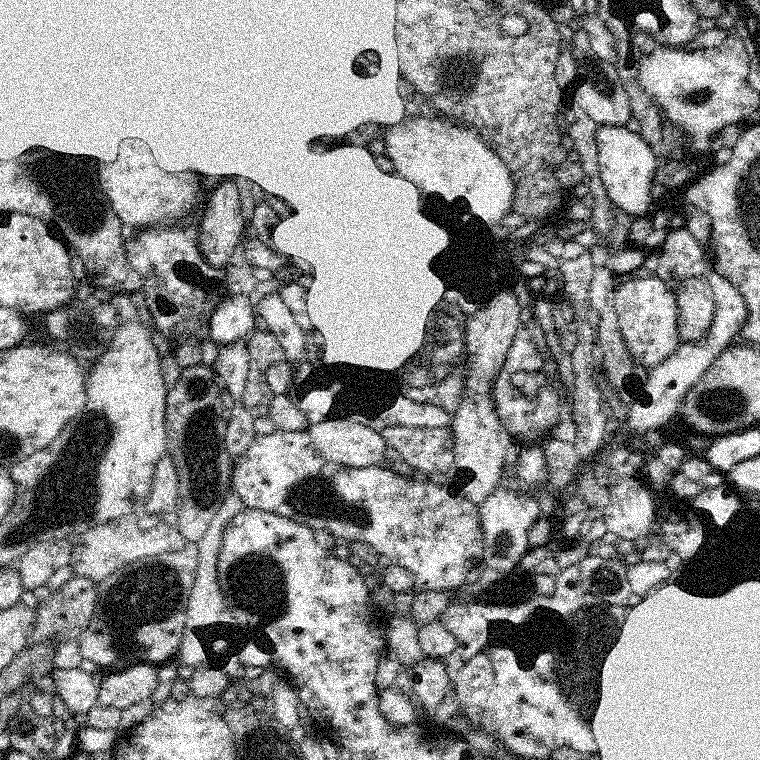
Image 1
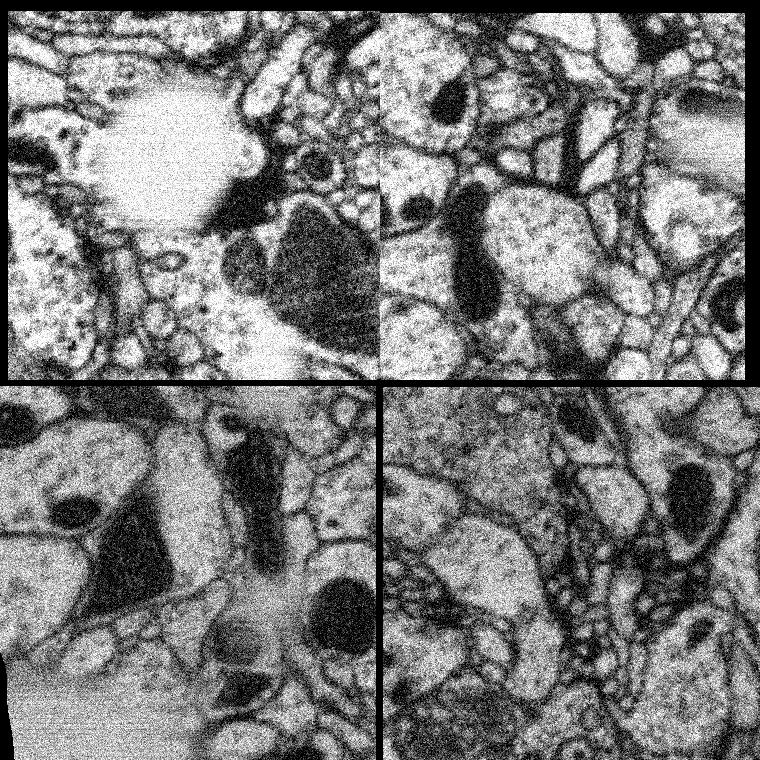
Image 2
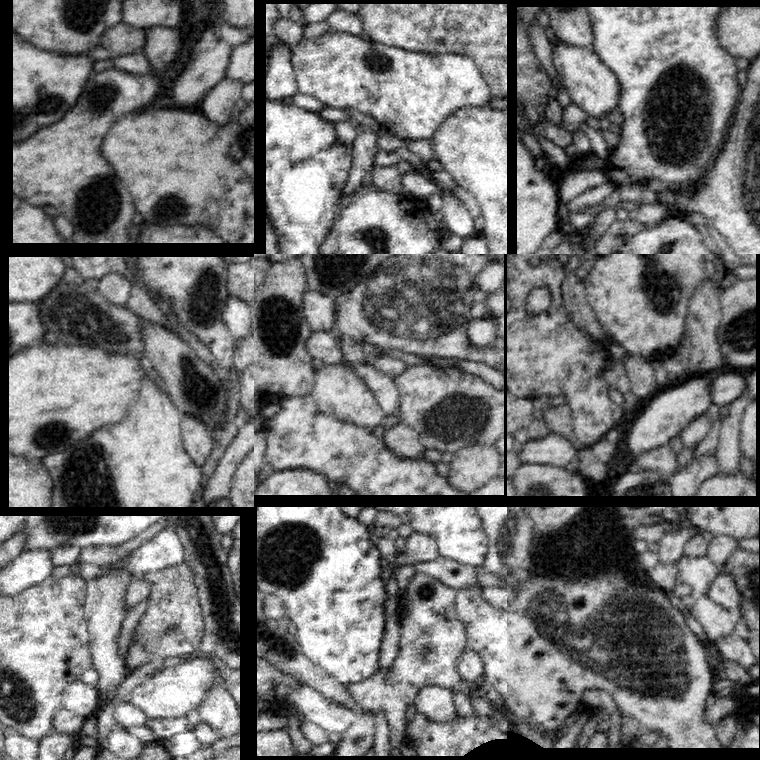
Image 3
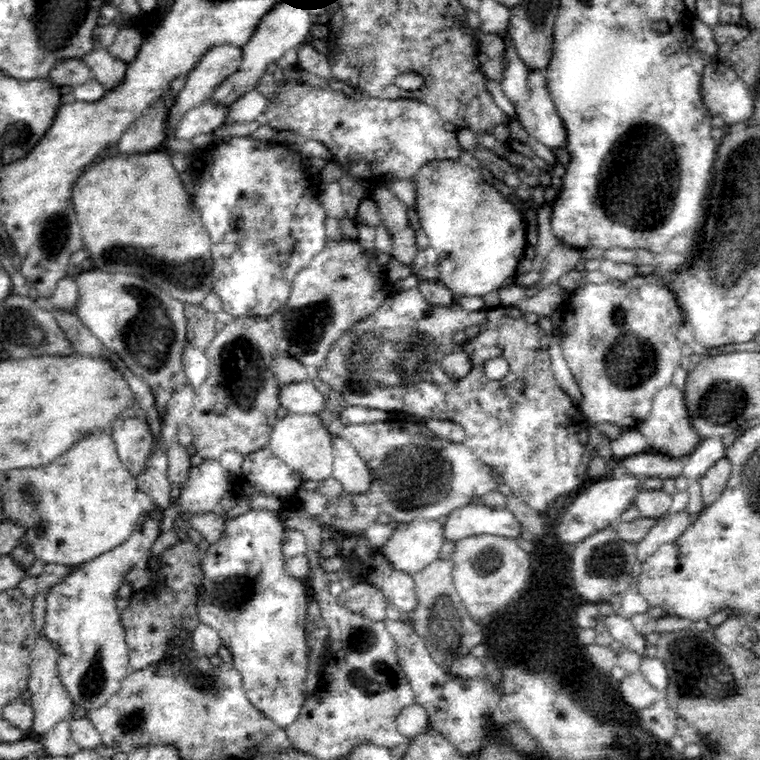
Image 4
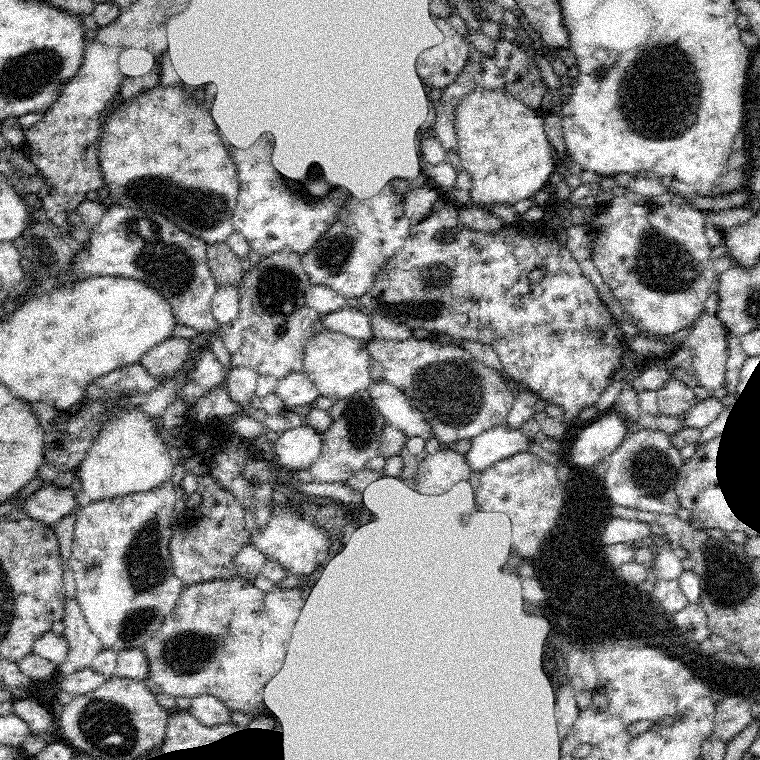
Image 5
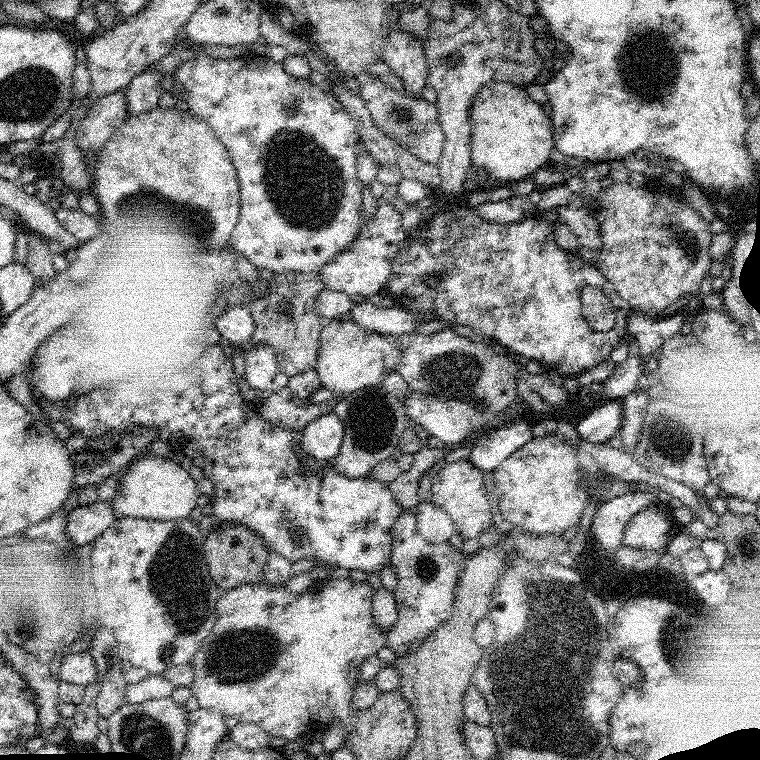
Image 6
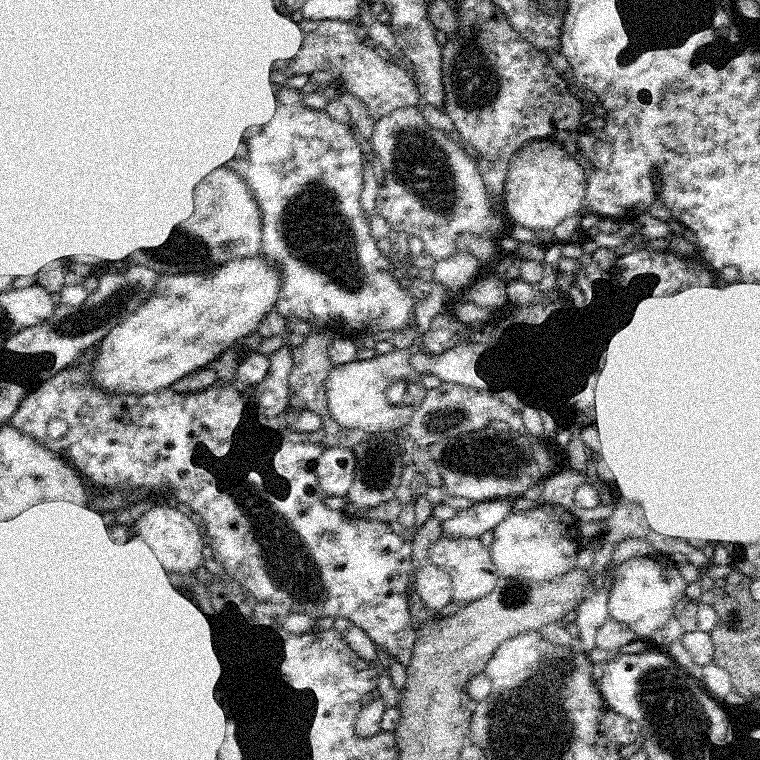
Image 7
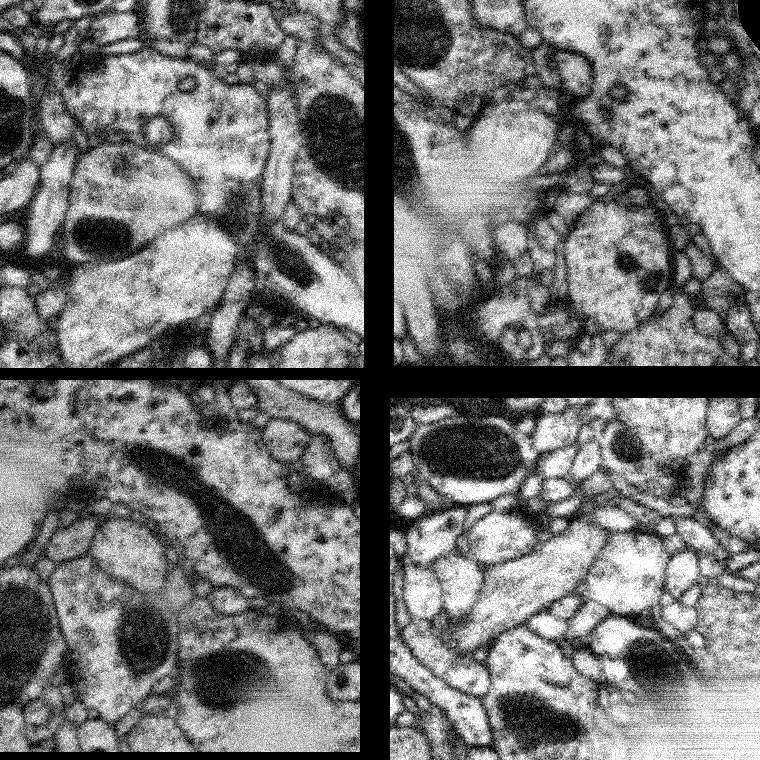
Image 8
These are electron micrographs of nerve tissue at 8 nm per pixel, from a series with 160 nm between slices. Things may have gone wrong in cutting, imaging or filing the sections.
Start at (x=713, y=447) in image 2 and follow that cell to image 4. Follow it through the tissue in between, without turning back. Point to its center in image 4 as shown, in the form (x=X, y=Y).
(x=723, y=92)

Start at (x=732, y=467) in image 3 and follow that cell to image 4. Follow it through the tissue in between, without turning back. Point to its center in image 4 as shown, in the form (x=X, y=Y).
(x=711, y=450)

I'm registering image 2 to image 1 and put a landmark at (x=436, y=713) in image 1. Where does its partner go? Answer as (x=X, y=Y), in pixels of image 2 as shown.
(x=165, y=335)

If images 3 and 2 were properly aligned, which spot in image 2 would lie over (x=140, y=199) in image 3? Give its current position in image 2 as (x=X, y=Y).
(x=526, y=288)

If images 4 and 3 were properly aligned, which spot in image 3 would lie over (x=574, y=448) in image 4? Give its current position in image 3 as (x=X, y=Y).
(x=617, y=380)

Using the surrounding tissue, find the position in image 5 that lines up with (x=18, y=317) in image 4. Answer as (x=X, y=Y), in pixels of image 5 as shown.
(x=44, y=249)

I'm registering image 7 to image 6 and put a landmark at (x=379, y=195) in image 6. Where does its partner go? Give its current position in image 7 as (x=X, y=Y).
(x=396, y=239)

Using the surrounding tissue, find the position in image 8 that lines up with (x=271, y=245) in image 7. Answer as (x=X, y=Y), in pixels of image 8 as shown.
(x=201, y=226)

